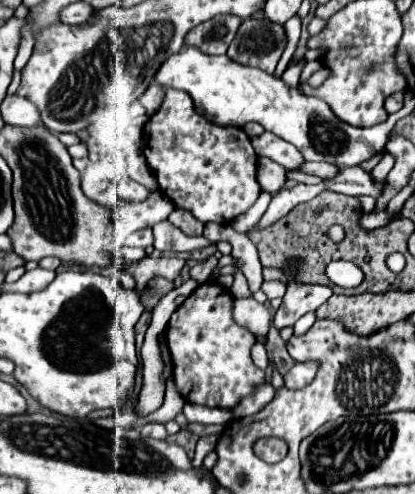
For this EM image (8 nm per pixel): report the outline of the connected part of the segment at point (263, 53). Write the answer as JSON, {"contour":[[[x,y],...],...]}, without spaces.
{"contour":[[[246,18],[228,48],[228,56],[234,62],[274,72],[286,42],[288,38],[282,24],[274,24],[266,18]]]}

